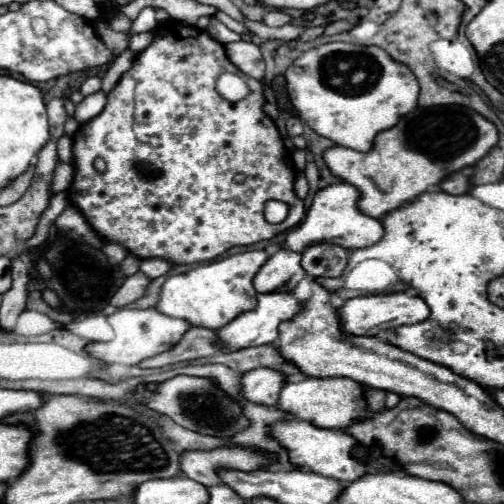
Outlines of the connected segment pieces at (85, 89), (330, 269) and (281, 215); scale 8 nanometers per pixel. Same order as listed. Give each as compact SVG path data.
M92 76L92 78L86 78L86 80L82 82L82 86L80 86L80 92L82 92L84 96L90 96L90 94L98 92L100 88L102 88L102 80L100 80L98 76Z
M324 242L324 244L308 246L308 250L304 250L302 268L312 278L320 278L320 276L338 278L346 268L346 260L348 254L344 248Z
M272 200L272 202L266 204L264 214L266 214L266 220L268 220L270 224L278 224L278 222L282 222L282 220L286 218L286 214L288 214L288 206L286 206L284 202L276 202L276 200Z

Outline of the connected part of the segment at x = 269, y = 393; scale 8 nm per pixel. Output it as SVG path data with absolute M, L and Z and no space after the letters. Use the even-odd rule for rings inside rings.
M256 368L240 378L240 386L240 396L244 400L272 408L284 386L284 376L270 368Z

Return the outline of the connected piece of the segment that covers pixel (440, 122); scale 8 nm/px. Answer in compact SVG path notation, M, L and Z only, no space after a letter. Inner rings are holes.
M462 106L416 108L410 114L406 114L390 130L382 130L380 134L376 134L372 150L356 152L352 148L344 148L344 146L330 146L328 150L324 150L324 162L334 176L338 176L340 180L358 188L358 192L360 192L358 208L366 216L382 218L390 210L396 210L396 208L412 202L416 196L420 196L428 190L434 190L442 182L444 176L476 164L492 146L496 146L496 142L498 142L496 126L470 108L462 108Z

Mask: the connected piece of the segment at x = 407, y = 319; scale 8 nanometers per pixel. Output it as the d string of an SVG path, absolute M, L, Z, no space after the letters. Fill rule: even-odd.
M406 292L372 294L372 296L352 298L352 300L346 300L344 306L340 306L336 312L338 312L340 328L348 336L376 336L380 330L396 328L396 326L402 326L402 324L422 322L430 314L428 306L418 296L410 296Z

